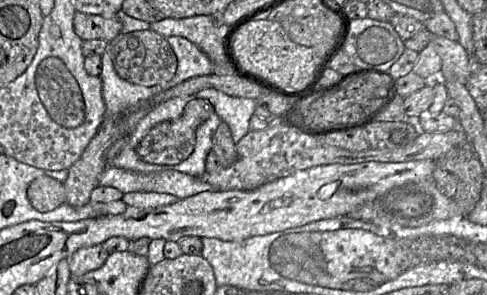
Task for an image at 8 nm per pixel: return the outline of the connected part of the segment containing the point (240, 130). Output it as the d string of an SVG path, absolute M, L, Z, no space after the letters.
M203 89L196 93L196 98L206 99L213 105L214 112L228 125L236 144L250 131L249 120L254 114L256 101L216 91L217 93Z

